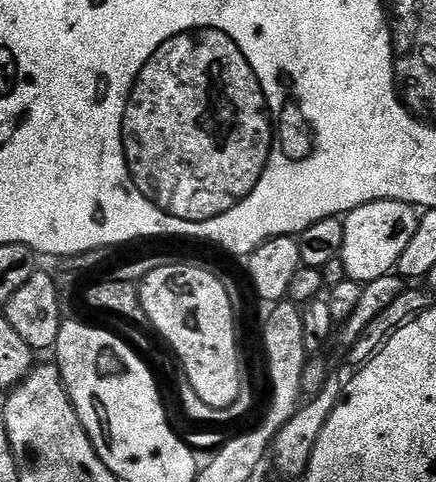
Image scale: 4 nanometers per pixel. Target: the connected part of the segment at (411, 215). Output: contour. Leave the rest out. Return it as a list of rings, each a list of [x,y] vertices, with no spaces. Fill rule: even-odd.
[[[379,199],[373,203],[363,203],[358,209],[349,211],[343,216],[343,221],[344,236],[339,259],[344,262],[349,279],[366,284],[396,271],[396,262],[402,253],[406,253],[406,245],[410,245],[416,232],[418,211],[410,203]]]

